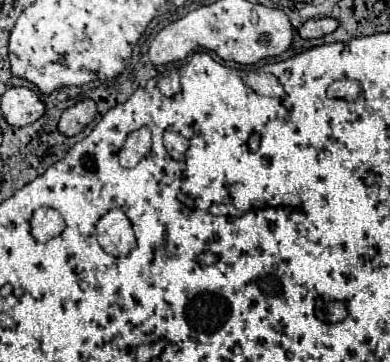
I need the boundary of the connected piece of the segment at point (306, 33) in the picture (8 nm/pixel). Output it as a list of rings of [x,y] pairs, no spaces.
[[[312,18],[298,28],[298,34],[300,38],[322,38],[326,34],[332,34],[336,28],[338,22],[334,18]]]

